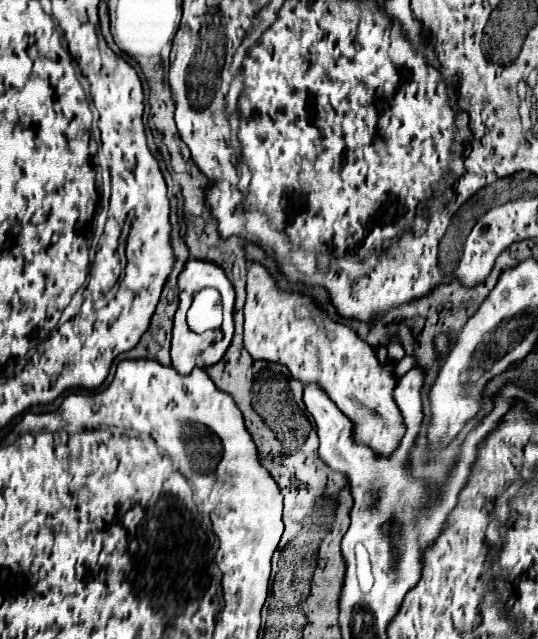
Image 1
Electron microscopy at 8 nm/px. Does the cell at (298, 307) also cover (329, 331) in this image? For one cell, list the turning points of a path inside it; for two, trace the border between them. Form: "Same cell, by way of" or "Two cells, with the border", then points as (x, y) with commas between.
Same cell, by way of (315, 317)

